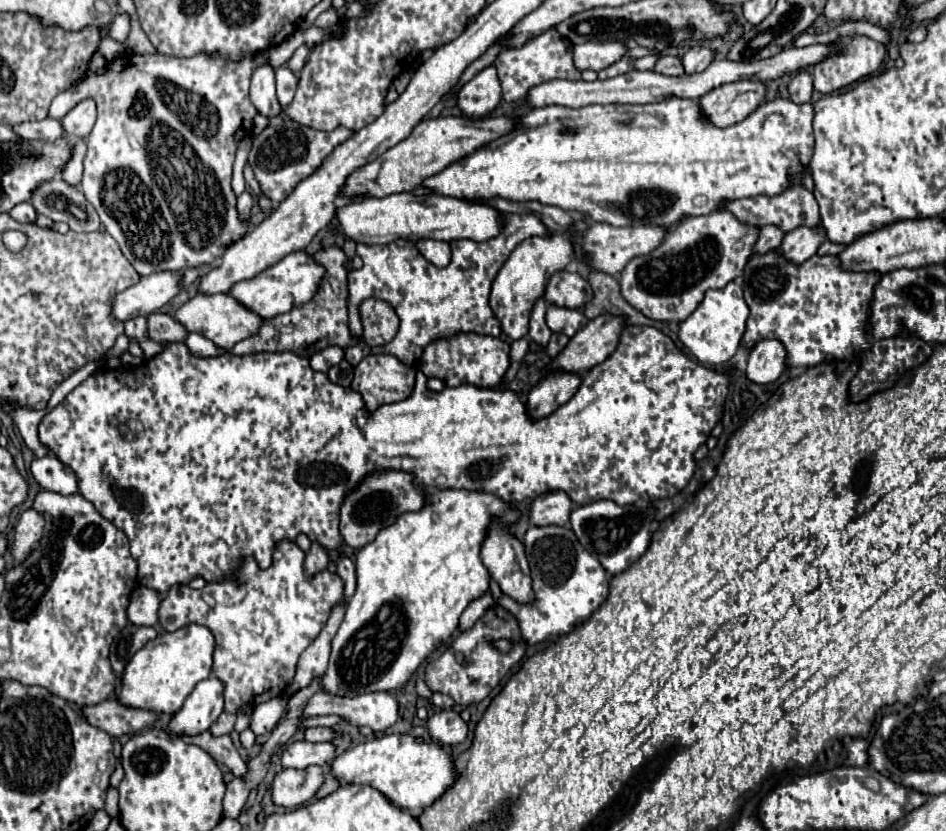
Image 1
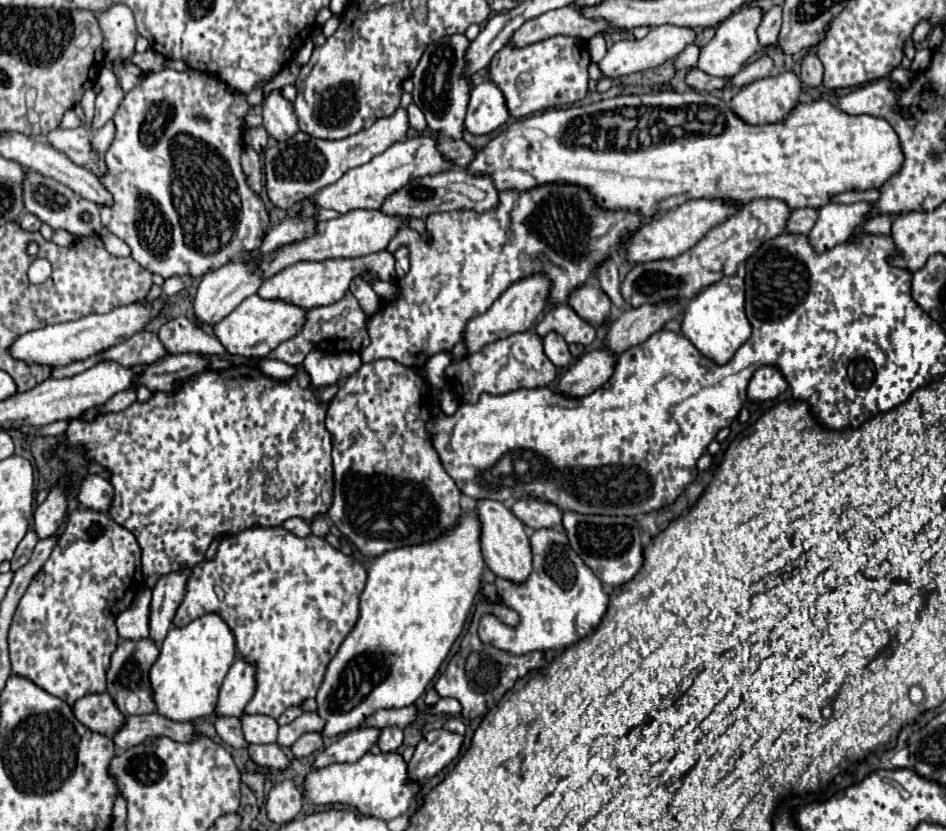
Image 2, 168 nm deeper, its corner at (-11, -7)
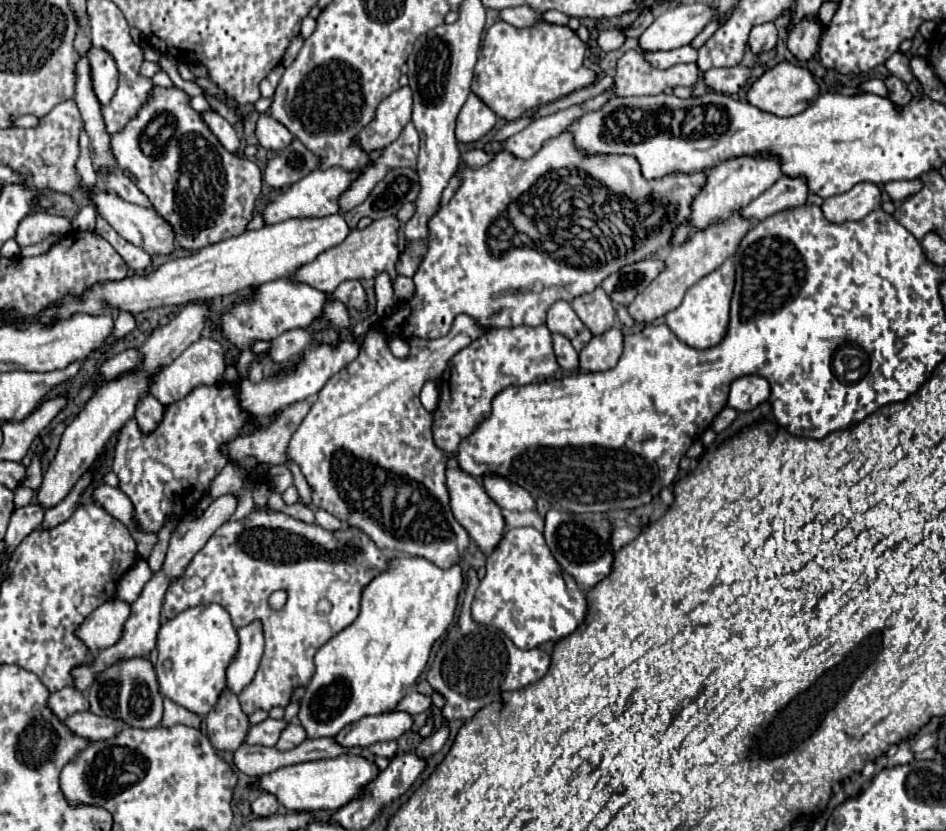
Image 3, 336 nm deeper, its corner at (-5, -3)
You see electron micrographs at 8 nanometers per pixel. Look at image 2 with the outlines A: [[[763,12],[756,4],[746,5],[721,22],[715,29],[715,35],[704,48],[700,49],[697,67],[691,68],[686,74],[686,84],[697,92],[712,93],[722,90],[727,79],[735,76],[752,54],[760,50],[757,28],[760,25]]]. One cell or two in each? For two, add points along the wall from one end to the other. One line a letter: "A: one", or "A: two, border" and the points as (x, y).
A: two, border (696, 67), (709, 75), (727, 78)

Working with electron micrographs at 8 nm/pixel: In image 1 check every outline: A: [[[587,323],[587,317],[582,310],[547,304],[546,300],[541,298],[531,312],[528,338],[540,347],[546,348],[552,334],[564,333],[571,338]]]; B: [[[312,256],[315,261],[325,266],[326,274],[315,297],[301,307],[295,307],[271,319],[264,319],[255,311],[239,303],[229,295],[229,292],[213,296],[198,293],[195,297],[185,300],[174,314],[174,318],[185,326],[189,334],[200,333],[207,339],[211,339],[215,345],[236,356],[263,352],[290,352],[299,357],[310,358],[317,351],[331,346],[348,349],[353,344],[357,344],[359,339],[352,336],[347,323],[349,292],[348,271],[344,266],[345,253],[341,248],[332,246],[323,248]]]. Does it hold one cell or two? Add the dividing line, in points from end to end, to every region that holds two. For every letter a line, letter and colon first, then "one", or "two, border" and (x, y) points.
A: two, border (548, 304), (544, 318), (552, 333)
B: two, border (266, 319), (254, 334), (239, 340), (230, 351)

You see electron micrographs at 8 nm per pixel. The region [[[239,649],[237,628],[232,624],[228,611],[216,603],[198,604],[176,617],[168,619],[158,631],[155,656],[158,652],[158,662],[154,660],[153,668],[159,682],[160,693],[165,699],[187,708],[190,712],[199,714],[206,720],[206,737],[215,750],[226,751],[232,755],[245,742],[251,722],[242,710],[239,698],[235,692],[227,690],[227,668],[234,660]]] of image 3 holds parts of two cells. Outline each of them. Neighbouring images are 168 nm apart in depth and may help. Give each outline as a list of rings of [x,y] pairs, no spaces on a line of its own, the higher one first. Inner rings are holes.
[[[216,603],[198,604],[176,617],[168,619],[158,631],[155,656],[158,652],[158,662],[154,660],[153,668],[159,682],[160,693],[165,699],[170,699],[175,704],[187,708],[190,712],[205,718],[210,709],[218,703],[219,696],[227,690],[227,668],[234,660],[239,649],[237,628],[232,624],[228,611]]]
[[[224,690],[219,696],[218,703],[214,708],[210,709],[210,713],[207,713],[206,720],[206,737],[212,747],[215,750],[226,751],[232,755],[239,746],[245,742],[246,735],[251,722],[248,719],[248,715],[242,710],[239,704],[239,698],[235,692],[230,690]]]

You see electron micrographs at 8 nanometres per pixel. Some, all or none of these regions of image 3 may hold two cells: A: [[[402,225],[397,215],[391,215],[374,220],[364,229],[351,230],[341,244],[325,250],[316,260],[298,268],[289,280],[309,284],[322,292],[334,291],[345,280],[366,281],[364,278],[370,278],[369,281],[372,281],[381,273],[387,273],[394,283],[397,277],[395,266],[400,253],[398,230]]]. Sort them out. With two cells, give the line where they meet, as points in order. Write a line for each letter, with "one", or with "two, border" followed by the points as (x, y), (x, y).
A: one

